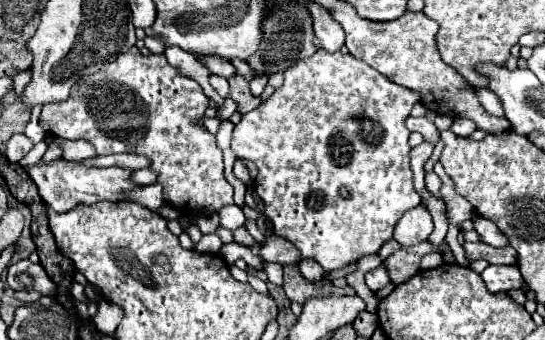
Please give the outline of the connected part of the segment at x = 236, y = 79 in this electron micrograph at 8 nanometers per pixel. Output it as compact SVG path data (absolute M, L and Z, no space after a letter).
M236 74L236 76L232 76L230 80L230 98L232 100L242 100L244 104L240 104L240 108L244 108L244 114L246 112L250 112L250 110L254 110L254 108L248 108L248 104L250 104L250 100L260 100L260 98L254 98L252 94L250 94L250 80L246 80L244 76L240 76L240 74Z

